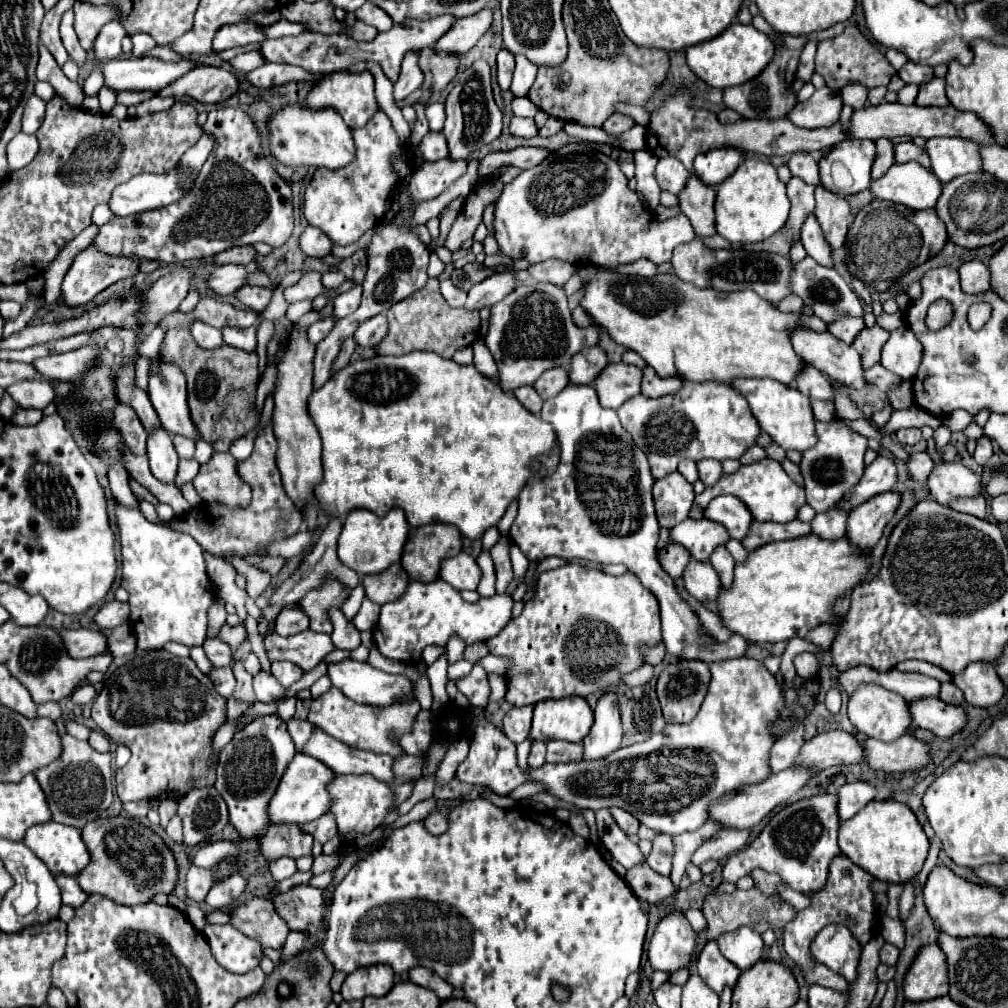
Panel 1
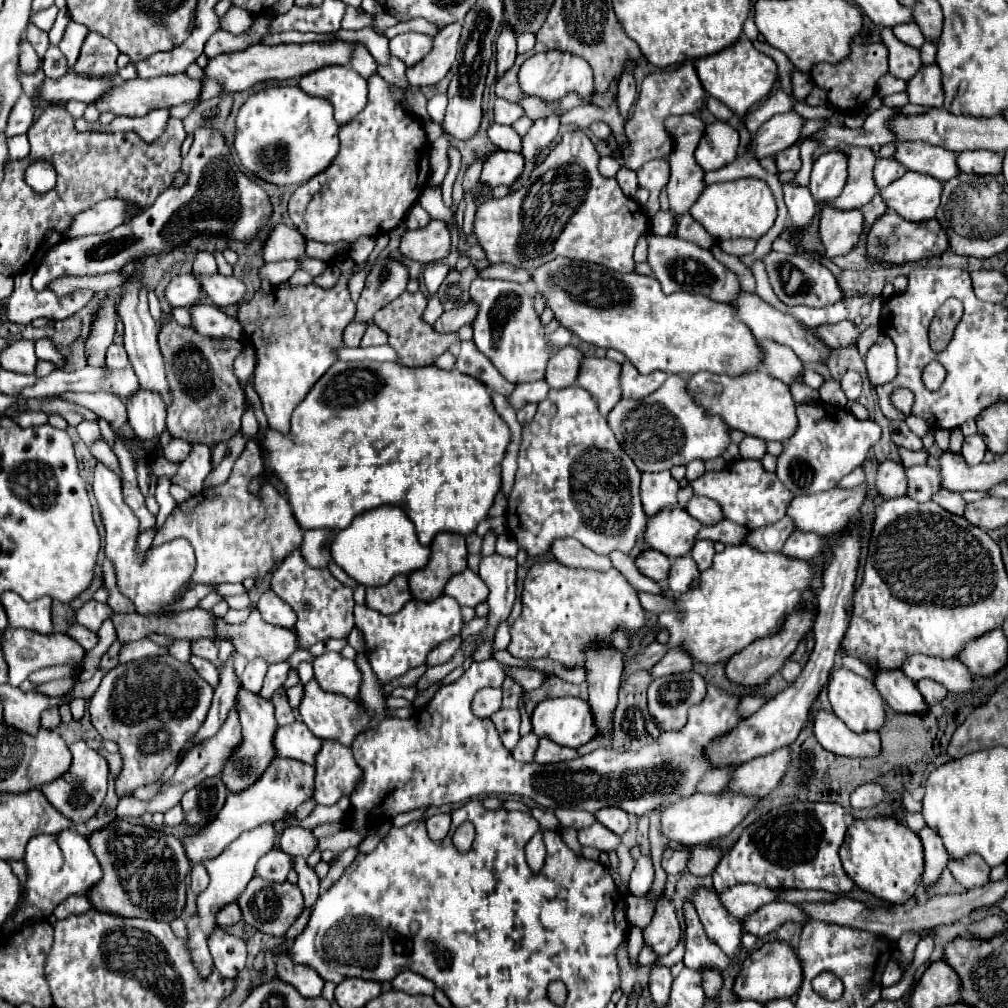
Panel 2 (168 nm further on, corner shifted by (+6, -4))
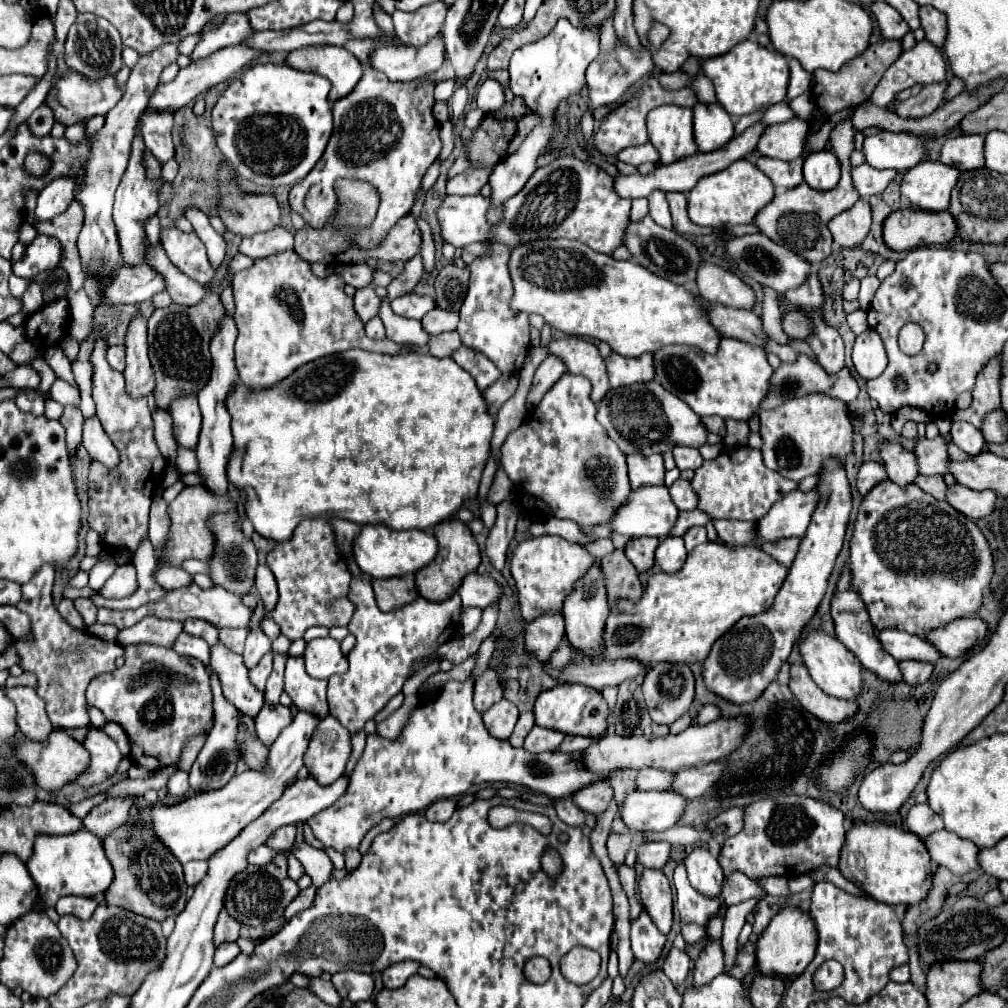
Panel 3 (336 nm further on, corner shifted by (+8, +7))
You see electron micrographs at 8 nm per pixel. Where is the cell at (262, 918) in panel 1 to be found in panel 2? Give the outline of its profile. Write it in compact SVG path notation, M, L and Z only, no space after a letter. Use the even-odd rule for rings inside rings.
M286 948L284 952L278 950L276 954L276 972L278 978L284 980L286 984L292 984L294 988L298 988L298 992L304 998L318 998L322 996L322 988L324 988L324 980L308 966L300 966L294 964L288 956L286 956Z

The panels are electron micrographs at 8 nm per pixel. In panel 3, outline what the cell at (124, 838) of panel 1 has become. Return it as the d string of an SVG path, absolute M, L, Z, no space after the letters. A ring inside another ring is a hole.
M130 819L106 835L102 845L114 869L114 881L104 893L104 901L108 905L116 905L158 921L164 921L170 915L178 915L184 909L188 885L182 875L182 863L156 837L152 827L138 825Z

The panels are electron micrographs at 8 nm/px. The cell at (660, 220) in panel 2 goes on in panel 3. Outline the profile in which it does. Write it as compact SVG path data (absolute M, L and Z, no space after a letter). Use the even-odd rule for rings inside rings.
M763 286L764 300L763 300L763 315L762 322L764 331L772 337L772 339L780 344L785 345L789 343L789 338L783 332L781 327L781 312L776 301L777 292L773 289Z

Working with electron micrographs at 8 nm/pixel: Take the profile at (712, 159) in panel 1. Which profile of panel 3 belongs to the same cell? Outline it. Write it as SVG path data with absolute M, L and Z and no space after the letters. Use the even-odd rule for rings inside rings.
M696 103L694 105L694 139L698 151L708 153L716 147L724 147L734 137L734 123L720 103Z

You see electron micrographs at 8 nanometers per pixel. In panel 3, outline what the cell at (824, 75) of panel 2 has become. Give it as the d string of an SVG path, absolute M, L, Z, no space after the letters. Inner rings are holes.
M882 41L882 43L872 43L864 53L848 61L842 71L828 71L828 69L816 69L814 71L814 89L812 97L814 103L824 111L826 117L842 111L842 109L852 109L858 107L860 103L868 101L876 83L882 79L884 71L900 57L900 43L894 41Z

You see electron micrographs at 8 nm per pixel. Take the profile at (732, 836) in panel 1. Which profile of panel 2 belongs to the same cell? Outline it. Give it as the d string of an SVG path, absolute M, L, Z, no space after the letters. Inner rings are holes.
M666 850L662 856L662 868L666 874L680 874L690 858L686 850Z

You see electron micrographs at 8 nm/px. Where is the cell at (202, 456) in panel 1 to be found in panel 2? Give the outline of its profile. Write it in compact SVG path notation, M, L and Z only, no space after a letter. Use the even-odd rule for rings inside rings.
M172 438L168 442L168 446L162 446L162 452L164 452L164 458L168 458L170 462L182 462L188 452L190 452L190 444L186 440L180 440L180 438Z

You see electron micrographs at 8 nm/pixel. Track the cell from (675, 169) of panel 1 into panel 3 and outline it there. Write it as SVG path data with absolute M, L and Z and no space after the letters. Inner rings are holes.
M652 143L646 145L638 145L638 147L628 147L624 151L618 153L618 159L630 165L642 165L642 163L658 163L660 153L656 151L656 147L652 147Z

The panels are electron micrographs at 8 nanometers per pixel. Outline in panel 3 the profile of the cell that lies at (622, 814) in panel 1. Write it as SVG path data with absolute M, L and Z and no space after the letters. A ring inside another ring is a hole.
M608 781L592 783L592 787L586 787L584 791L578 791L578 795L572 797L572 801L586 813L604 813L610 807L610 801L614 799L614 791Z

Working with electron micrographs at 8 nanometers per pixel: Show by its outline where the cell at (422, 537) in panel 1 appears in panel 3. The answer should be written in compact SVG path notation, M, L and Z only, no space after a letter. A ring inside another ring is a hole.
M448 519L444 523L438 523L434 527L434 537L438 541L438 555L432 563L428 563L428 567L422 567L414 575L414 579L416 579L416 589L424 599L442 601L456 593L456 587L460 587L464 575L476 571L476 567L480 565L480 551L470 529L460 519Z

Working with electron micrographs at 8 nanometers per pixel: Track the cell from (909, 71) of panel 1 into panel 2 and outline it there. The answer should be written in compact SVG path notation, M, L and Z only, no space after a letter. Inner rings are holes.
M882 28L880 36L882 36L884 46L890 52L890 74L894 74L896 78L902 78L902 80L910 80L922 64L920 62L920 50L900 42L894 36L892 28Z

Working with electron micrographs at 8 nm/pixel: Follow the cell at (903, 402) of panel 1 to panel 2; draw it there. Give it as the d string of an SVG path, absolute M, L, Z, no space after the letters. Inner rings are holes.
M869 327L860 336L857 342L857 348L860 356L864 360L868 350L876 342L878 336L880 336L881 330L879 327Z

